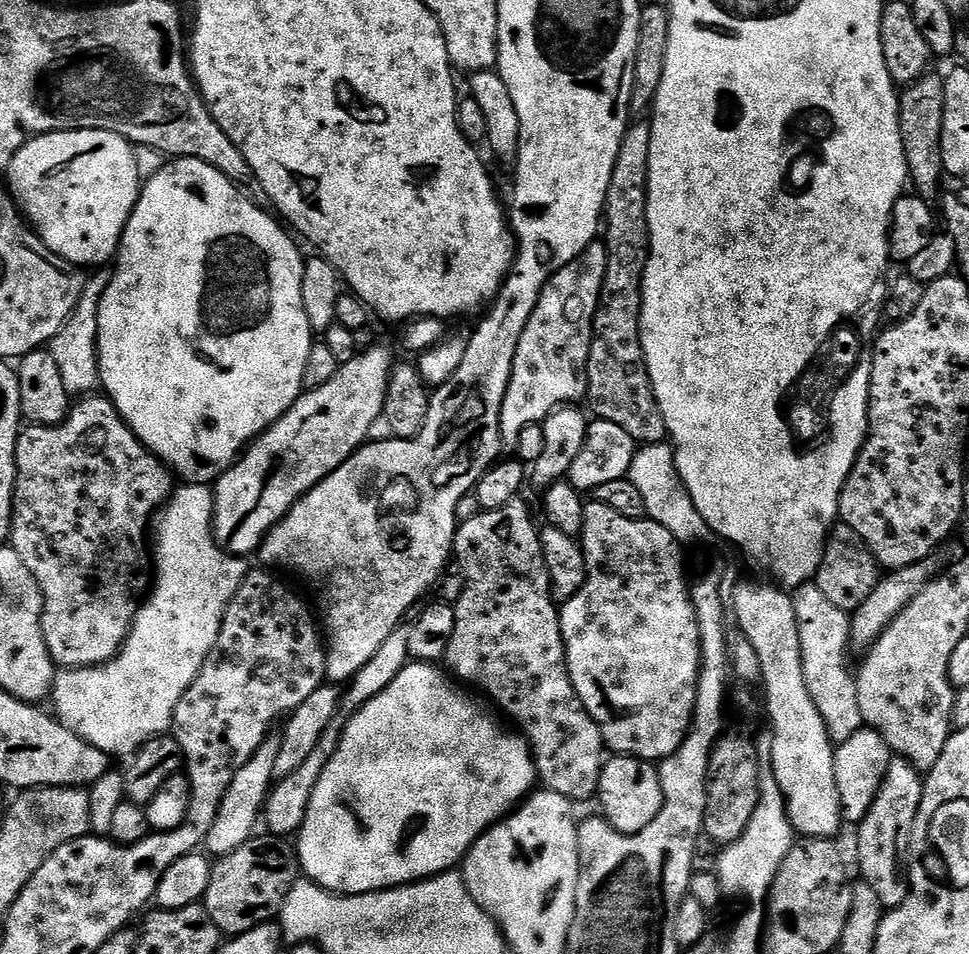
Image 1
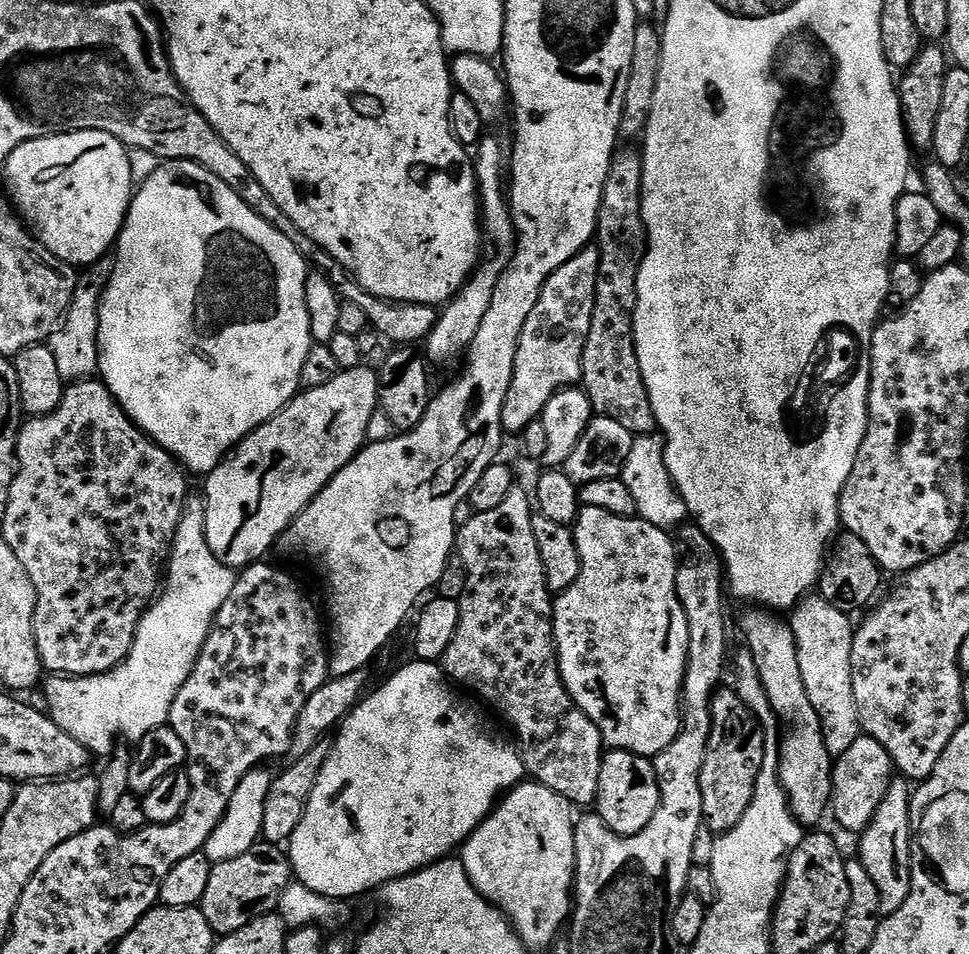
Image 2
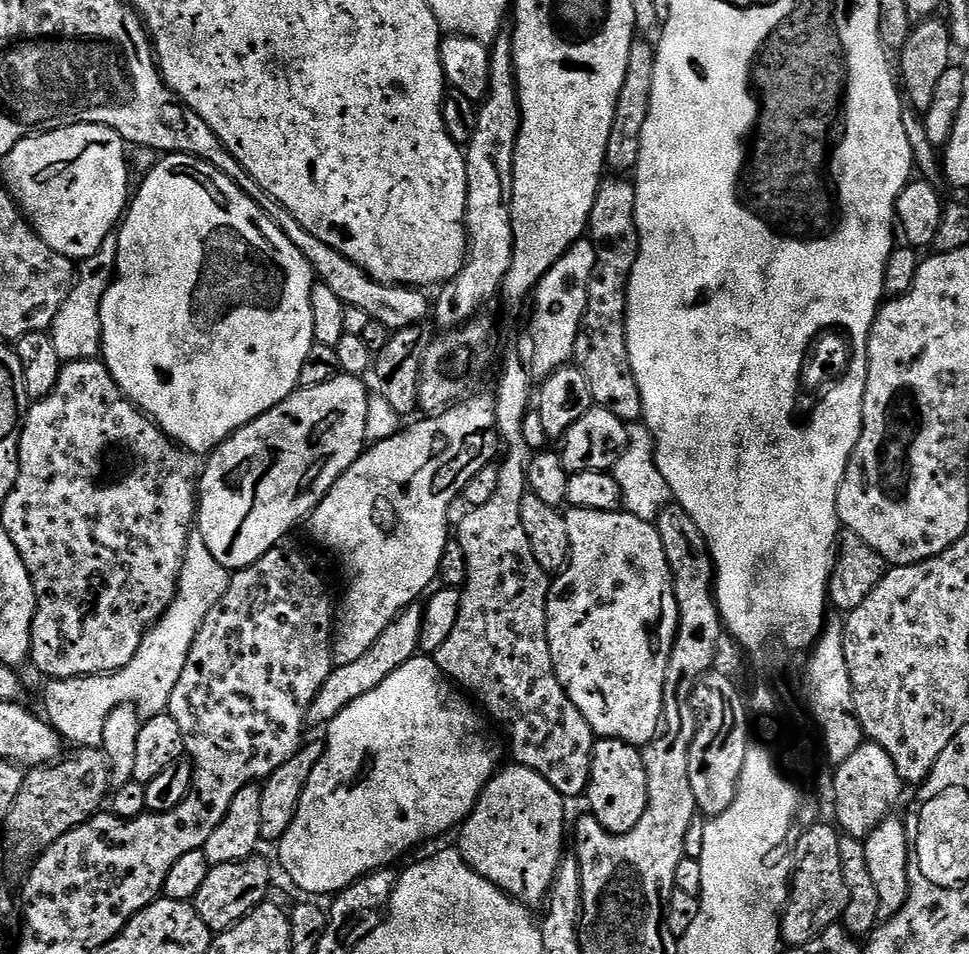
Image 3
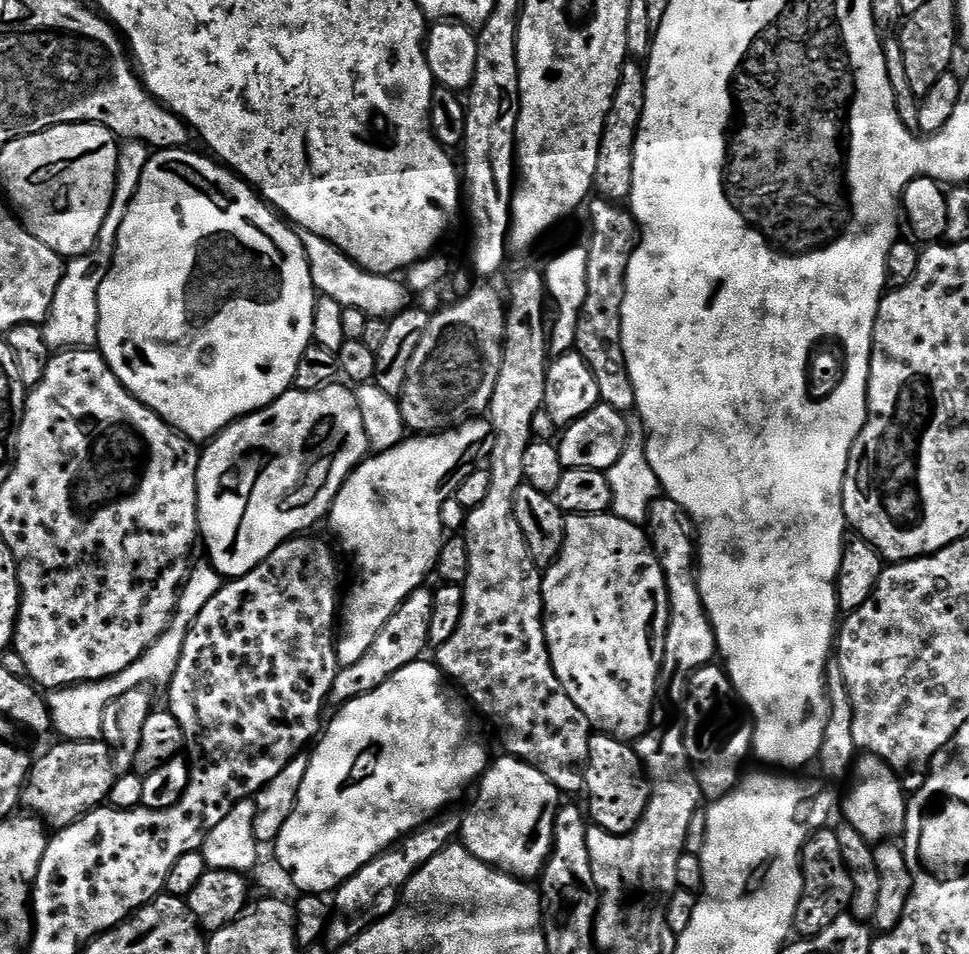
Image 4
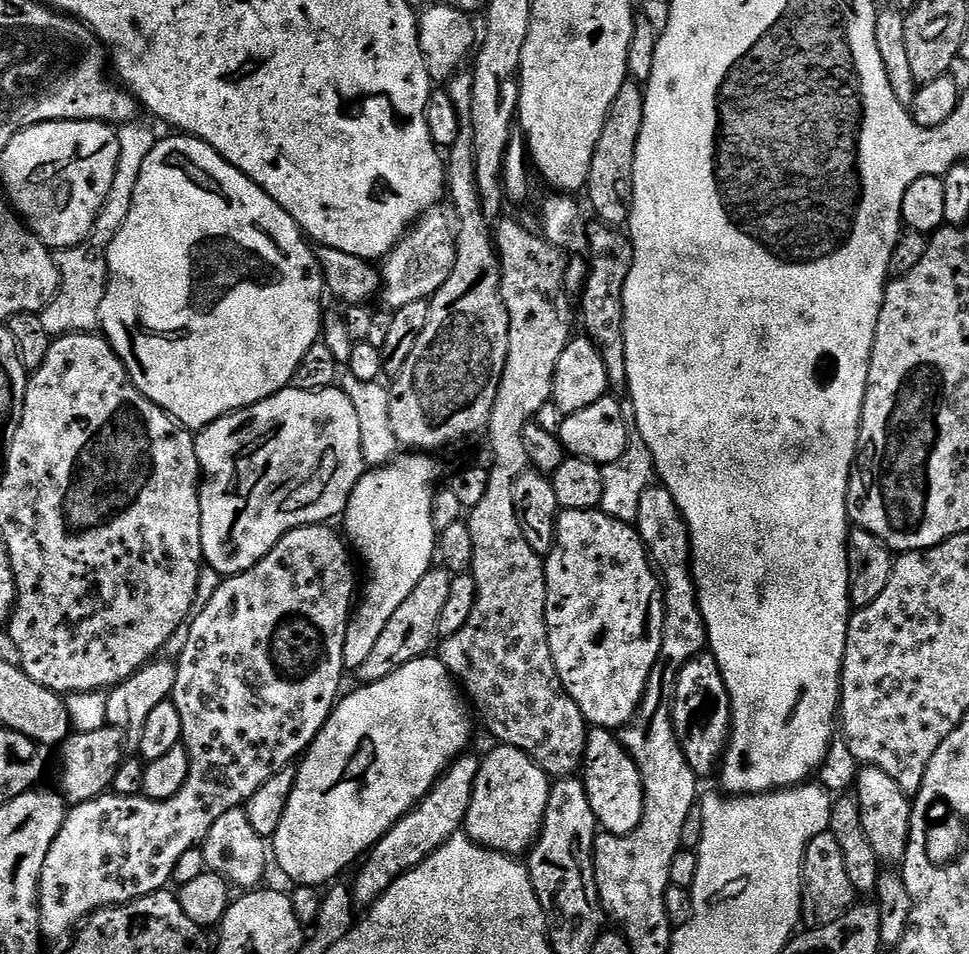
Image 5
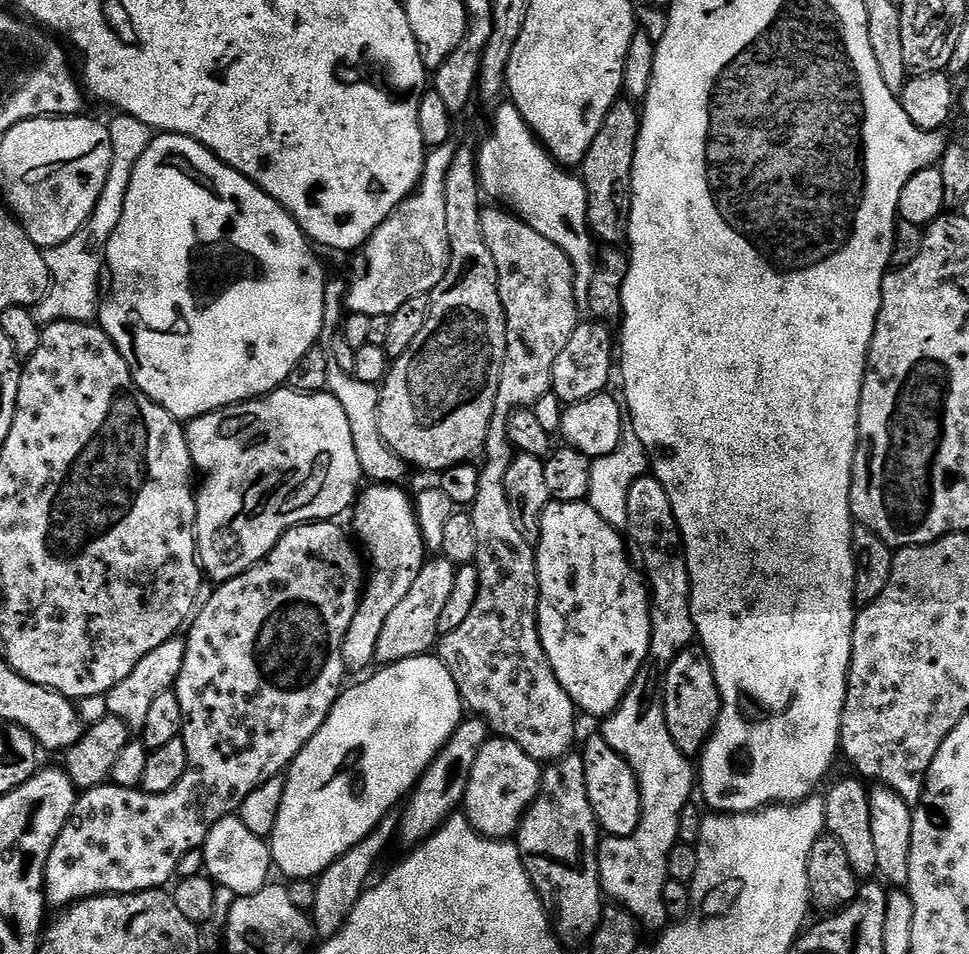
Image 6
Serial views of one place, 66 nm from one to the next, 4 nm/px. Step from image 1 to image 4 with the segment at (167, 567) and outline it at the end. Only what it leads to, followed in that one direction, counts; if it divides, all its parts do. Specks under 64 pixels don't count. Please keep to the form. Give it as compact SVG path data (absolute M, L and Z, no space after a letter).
M196 571L189 575L180 594L179 611L172 623L126 670L105 680L95 680L93 684L71 684L68 688L57 688L47 693L48 709L52 714L52 723L55 735L58 734L57 737L65 740L101 739L104 734L106 708L120 695L135 688L153 686L152 684L161 684L161 686L171 684L172 675L178 670L180 656L184 653L184 639L194 623L193 614L202 611L212 596L222 587L221 577L215 574L209 576L204 572Z

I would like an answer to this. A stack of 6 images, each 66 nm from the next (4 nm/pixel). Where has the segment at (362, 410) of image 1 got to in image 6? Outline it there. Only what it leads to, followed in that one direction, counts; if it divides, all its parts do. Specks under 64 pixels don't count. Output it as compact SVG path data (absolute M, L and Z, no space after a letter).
M281 386L275 392L269 392L258 400L245 400L243 404L232 404L228 408L220 408L196 420L189 420L186 424L188 445L192 455L195 471L204 475L204 485L199 485L196 498L196 547L200 558L201 569L209 581L223 582L232 580L236 576L249 572L255 564L259 564L265 556L272 553L272 548L292 528L300 524L313 522L332 522L344 511L353 507L358 496L358 489L362 484L362 473L358 462L357 451L354 446L354 436L351 433L350 420L342 403L327 390L323 392L295 392L294 389Z

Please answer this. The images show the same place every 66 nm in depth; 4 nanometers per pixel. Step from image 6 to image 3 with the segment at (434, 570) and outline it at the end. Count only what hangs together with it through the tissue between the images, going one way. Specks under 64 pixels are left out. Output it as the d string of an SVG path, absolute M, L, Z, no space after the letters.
M415 604L405 608L396 621L380 635L378 642L374 642L374 646L370 646L370 650L358 658L358 662L333 667L330 678L326 678L322 690L318 690L314 698L312 709L308 712L308 724L331 724L334 718L338 718L338 714L342 714L342 710L346 710L346 706L350 706L350 702L362 698L362 694L370 694L370 690L382 686L382 682L386 682L394 670L410 662L419 653L422 625L423 607Z

